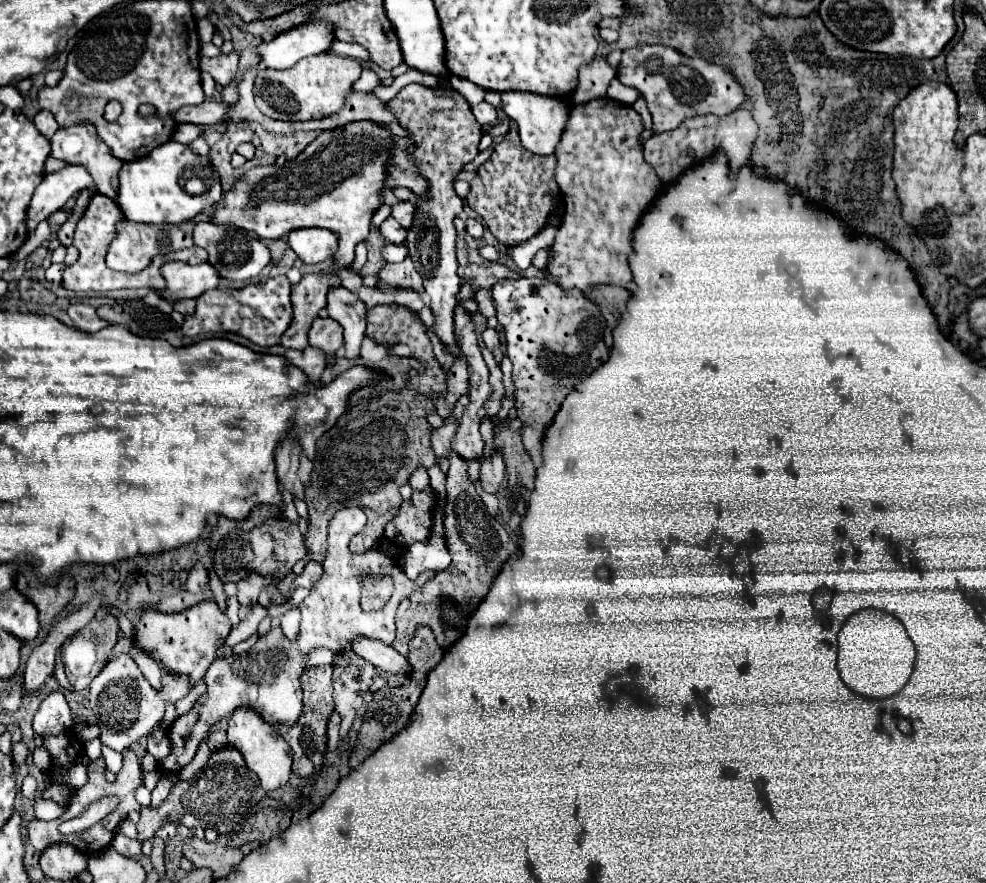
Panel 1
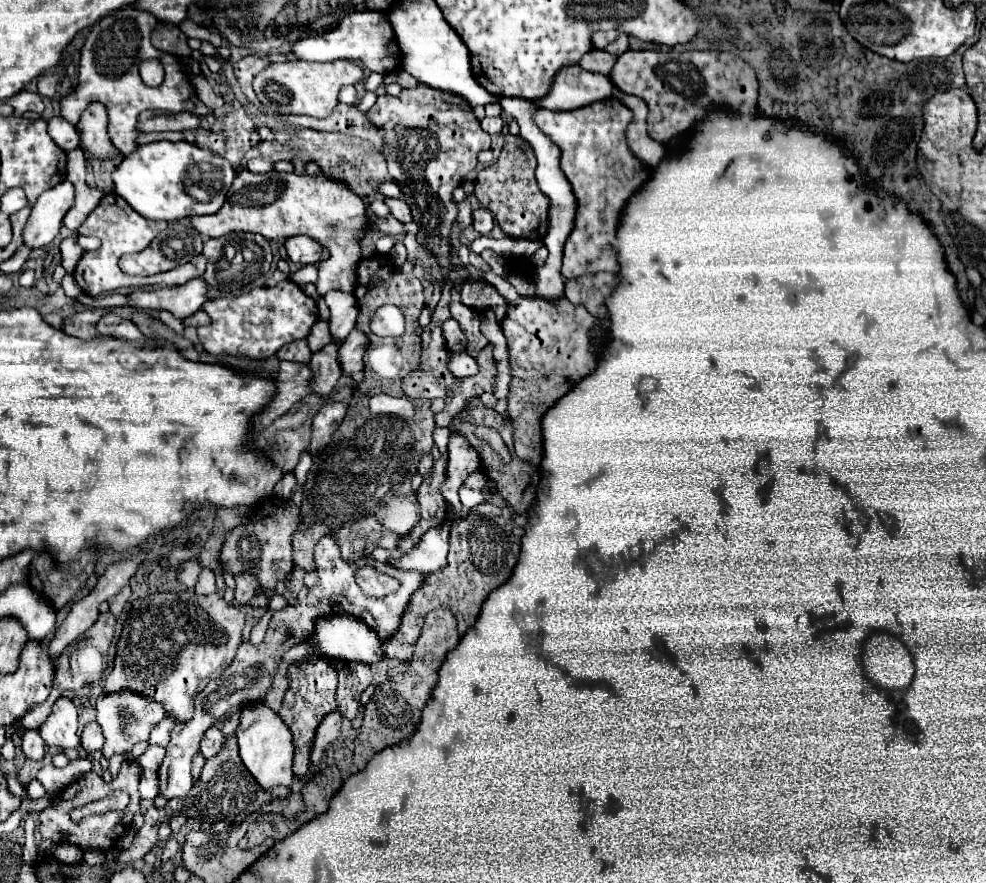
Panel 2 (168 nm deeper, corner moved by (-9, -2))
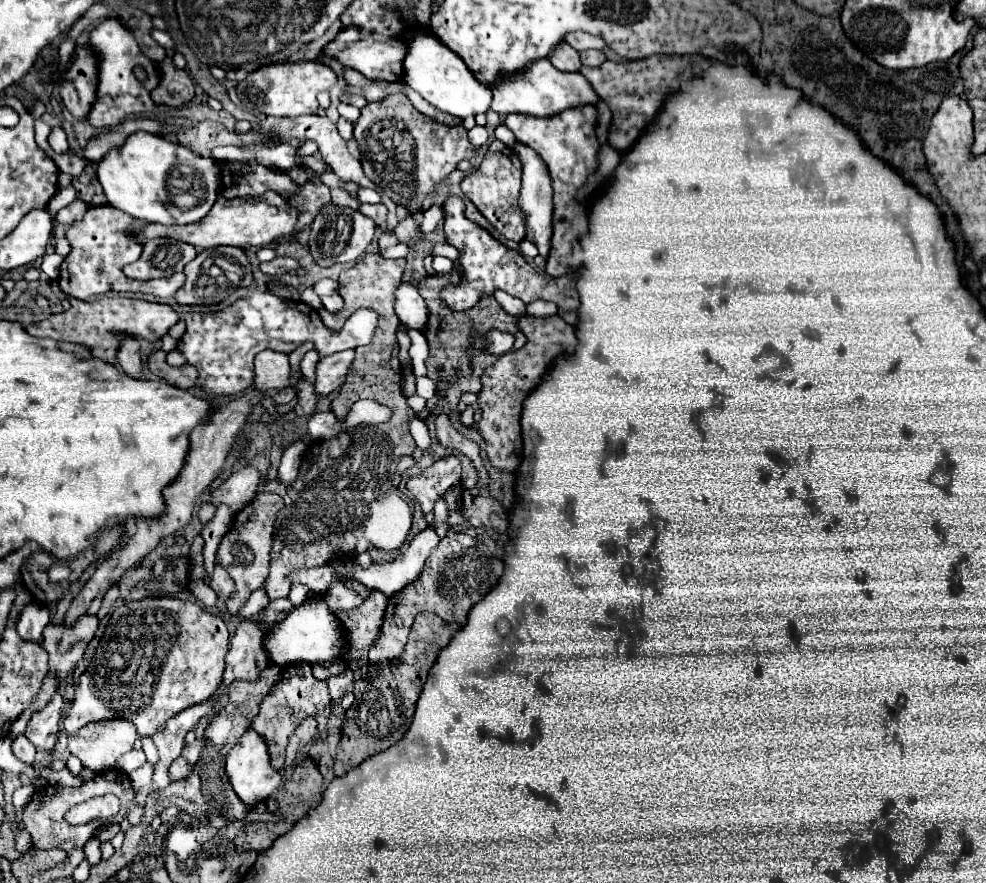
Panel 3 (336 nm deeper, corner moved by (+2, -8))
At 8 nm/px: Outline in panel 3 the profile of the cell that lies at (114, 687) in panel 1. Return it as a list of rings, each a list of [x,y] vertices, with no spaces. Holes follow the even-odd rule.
[[[128,720],[90,722],[68,736],[68,750],[80,758],[84,768],[102,772],[114,768],[118,758],[132,750],[136,738],[136,728]]]

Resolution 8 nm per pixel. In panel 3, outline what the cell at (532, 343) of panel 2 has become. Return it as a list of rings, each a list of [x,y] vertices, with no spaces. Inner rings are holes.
[[[522,316],[520,330],[526,334],[528,342],[512,352],[502,354],[492,366],[484,370],[480,376],[482,390],[478,392],[478,404],[482,410],[482,420],[478,422],[478,432],[486,440],[486,454],[490,464],[502,472],[516,472],[522,460],[522,432],[520,432],[520,410],[524,398],[538,386],[542,376],[546,374],[550,362],[566,352],[574,352],[578,338],[576,328],[568,326],[560,316],[550,318],[534,318]]]

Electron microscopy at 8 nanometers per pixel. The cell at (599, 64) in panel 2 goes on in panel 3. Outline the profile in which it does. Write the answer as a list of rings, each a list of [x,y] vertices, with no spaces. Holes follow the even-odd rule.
[[[562,40],[562,44],[558,44],[558,48],[554,52],[550,52],[548,60],[552,62],[552,66],[556,66],[562,72],[578,72],[582,66],[578,52],[564,40]]]

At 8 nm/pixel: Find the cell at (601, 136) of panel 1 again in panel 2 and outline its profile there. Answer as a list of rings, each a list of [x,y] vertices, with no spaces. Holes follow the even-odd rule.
[[[607,98],[593,102],[589,106],[571,110],[571,112],[551,112],[551,110],[539,110],[535,114],[537,126],[561,148],[561,170],[565,172],[567,180],[573,186],[573,192],[577,196],[577,216],[575,216],[575,228],[569,234],[563,250],[563,270],[561,274],[567,280],[575,280],[583,274],[595,274],[595,272],[621,272],[621,264],[615,262],[615,238],[619,228],[619,218],[623,208],[627,206],[629,198],[645,186],[645,182],[651,178],[651,168],[645,166],[629,148],[625,130],[633,122],[633,112],[617,98]]]

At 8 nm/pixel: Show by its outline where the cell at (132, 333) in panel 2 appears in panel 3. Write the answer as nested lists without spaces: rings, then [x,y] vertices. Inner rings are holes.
[[[122,336],[120,340],[122,340],[122,344],[118,350],[118,368],[130,378],[142,378],[144,362],[140,358],[140,342],[132,340],[128,336]]]

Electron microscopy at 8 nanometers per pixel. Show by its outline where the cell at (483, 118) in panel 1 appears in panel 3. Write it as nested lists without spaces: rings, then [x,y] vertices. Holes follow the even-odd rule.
[[[474,126],[470,132],[468,132],[468,138],[474,146],[482,146],[486,140],[488,140],[488,134],[486,134],[486,128],[484,126]]]

